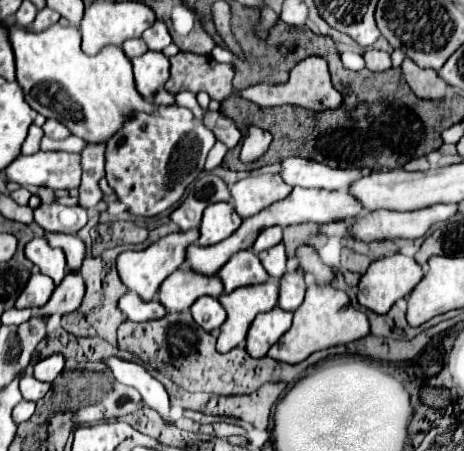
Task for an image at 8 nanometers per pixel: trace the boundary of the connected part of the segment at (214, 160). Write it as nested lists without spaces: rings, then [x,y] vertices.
[[[218,141],[214,147],[212,147],[212,151],[210,151],[210,155],[208,155],[208,161],[206,161],[206,169],[208,171],[212,171],[214,167],[218,167],[220,163],[222,163],[222,159],[224,159],[224,155],[226,155],[226,147]]]

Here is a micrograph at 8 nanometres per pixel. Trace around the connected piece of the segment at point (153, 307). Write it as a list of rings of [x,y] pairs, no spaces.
[[[126,293],[118,301],[118,309],[122,311],[124,319],[138,321],[138,323],[162,319],[166,315],[166,309],[158,301],[142,301],[136,293]]]

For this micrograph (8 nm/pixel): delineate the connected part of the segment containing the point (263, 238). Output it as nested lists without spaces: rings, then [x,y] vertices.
[[[268,227],[258,235],[252,249],[254,249],[254,253],[260,253],[260,251],[266,251],[266,249],[278,245],[280,241],[282,241],[282,229],[280,227]]]

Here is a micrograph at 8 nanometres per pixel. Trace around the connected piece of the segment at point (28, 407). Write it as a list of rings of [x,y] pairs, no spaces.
[[[22,399],[22,401],[14,407],[12,417],[14,417],[16,423],[24,423],[24,421],[28,421],[30,415],[34,415],[34,411],[36,411],[36,403],[30,403],[30,401]]]

